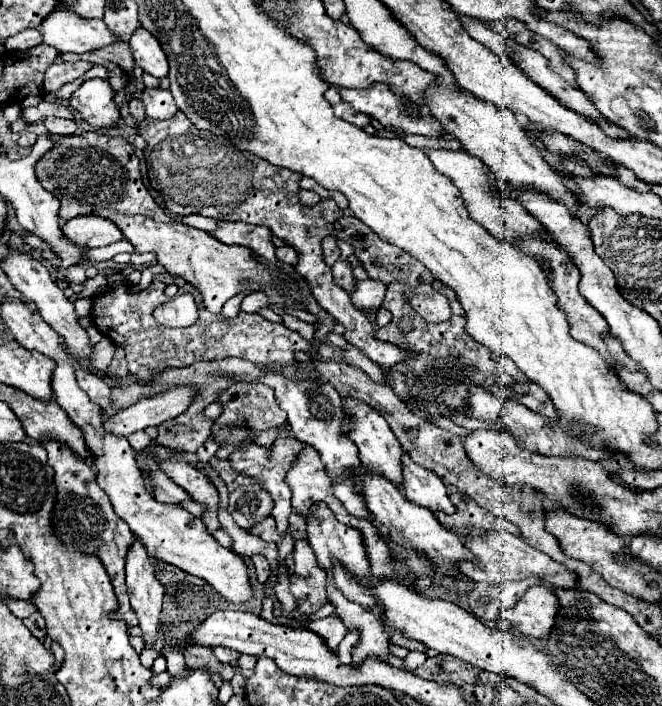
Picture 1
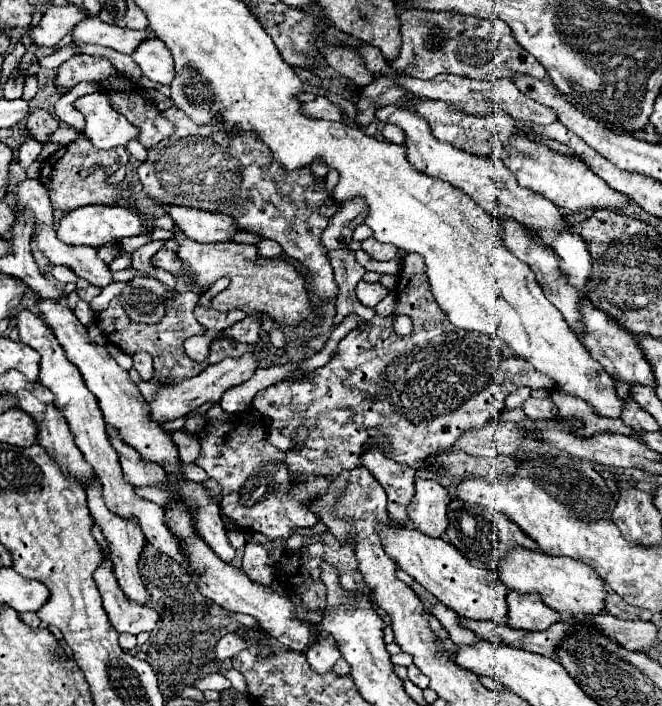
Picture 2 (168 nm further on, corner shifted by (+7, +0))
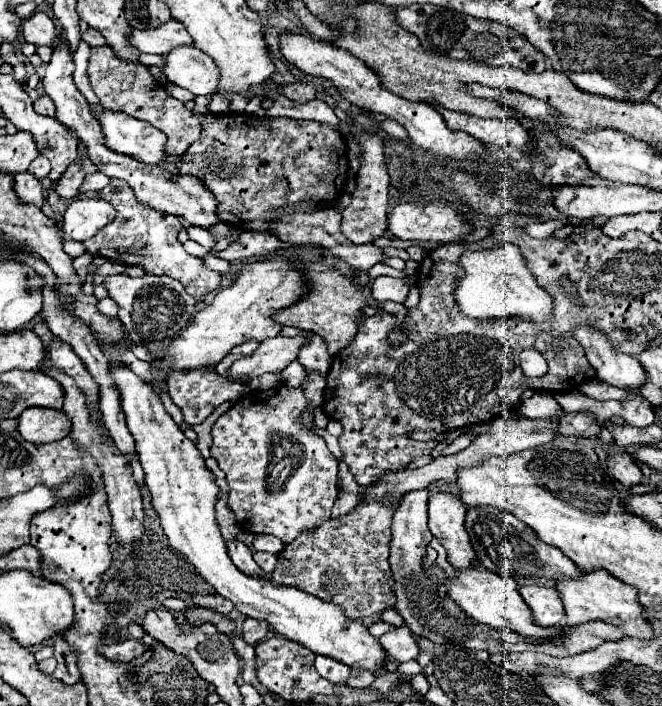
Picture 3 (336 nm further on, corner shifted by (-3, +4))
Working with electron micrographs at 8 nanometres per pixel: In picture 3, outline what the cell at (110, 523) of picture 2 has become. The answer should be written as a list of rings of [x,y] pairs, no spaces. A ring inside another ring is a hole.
[[[46,358],[42,368],[42,372],[46,372],[48,376],[56,378],[60,382],[60,386],[64,388],[64,412],[72,422],[72,432],[70,438],[74,440],[78,450],[86,450],[94,460],[96,466],[102,472],[102,480],[104,480],[104,490],[108,494],[108,510],[110,510],[110,526],[112,526],[112,534],[116,536],[120,546],[128,546],[136,540],[142,538],[144,534],[144,510],[142,510],[142,496],[140,496],[140,488],[136,486],[134,478],[132,478],[132,468],[126,462],[126,458],[122,456],[122,452],[118,452],[118,448],[114,446],[114,442],[110,440],[110,434],[106,434],[106,428],[102,424],[94,424],[90,420],[90,412],[84,404],[84,396],[80,392],[80,388],[74,384],[74,380],[70,376],[64,376],[64,372],[58,372],[52,368],[50,360]]]

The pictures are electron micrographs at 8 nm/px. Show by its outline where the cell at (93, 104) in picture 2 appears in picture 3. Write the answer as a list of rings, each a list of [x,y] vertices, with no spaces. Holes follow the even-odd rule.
[[[108,108],[100,110],[98,120],[110,150],[134,156],[144,164],[158,164],[164,160],[166,136],[152,124]]]

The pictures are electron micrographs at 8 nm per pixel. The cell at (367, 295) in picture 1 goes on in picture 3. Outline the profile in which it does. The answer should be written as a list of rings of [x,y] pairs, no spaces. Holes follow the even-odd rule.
[[[378,276],[372,282],[372,298],[376,302],[404,302],[404,298],[408,296],[408,286],[400,280],[400,278],[392,278],[392,276]]]

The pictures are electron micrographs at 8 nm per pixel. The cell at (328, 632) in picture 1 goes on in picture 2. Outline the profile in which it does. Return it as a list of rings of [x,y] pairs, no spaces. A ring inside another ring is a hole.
[[[318,632],[316,634],[318,638],[318,644],[314,644],[314,648],[308,648],[306,652],[306,658],[308,658],[308,664],[314,672],[332,672],[336,660],[340,658],[340,650],[336,648],[332,636],[328,636],[326,632]]]

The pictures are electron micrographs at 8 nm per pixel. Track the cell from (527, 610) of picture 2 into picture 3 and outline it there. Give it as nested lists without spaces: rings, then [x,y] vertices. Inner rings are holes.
[[[522,586],[520,596],[532,610],[532,618],[538,626],[556,626],[564,618],[560,596],[548,586]]]

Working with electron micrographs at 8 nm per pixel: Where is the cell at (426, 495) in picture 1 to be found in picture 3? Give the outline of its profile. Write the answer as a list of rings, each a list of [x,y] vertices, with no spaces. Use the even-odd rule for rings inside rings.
[[[436,492],[428,498],[428,516],[430,532],[446,548],[448,562],[458,570],[472,566],[476,554],[464,528],[466,506],[462,504],[462,500],[458,500],[458,496],[450,492]]]

